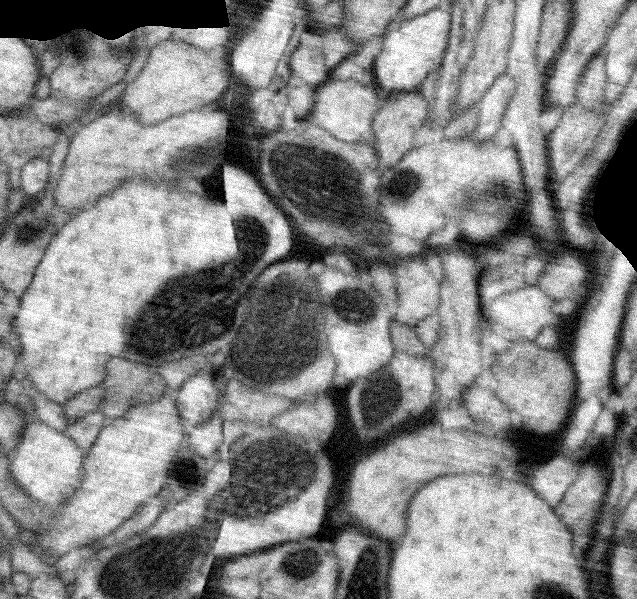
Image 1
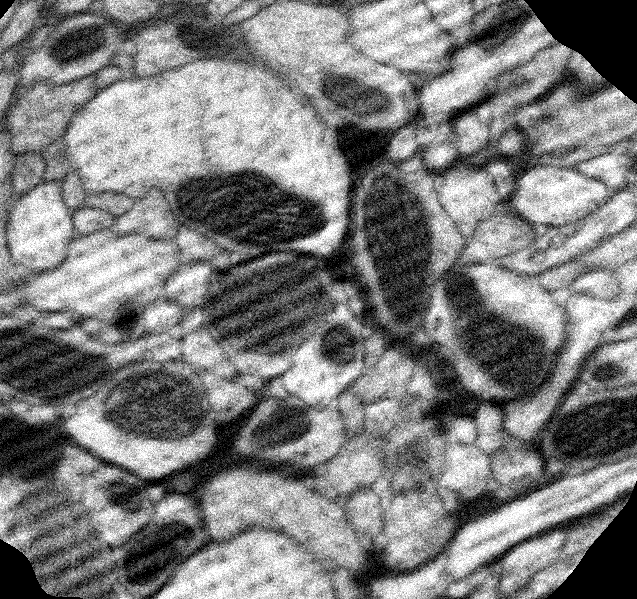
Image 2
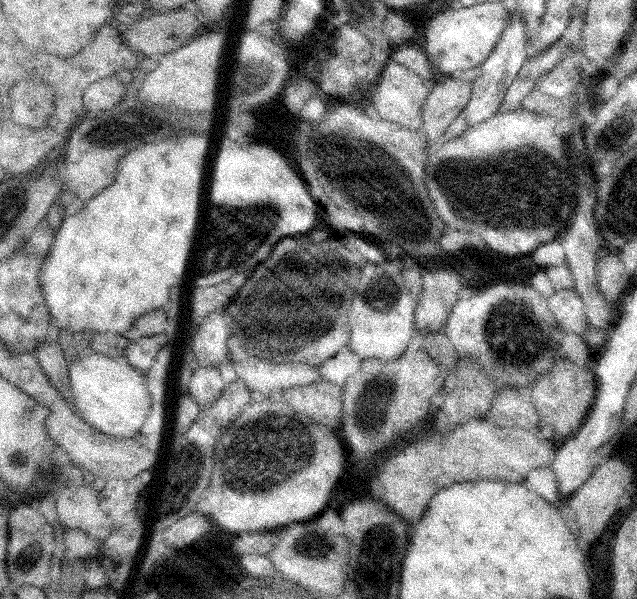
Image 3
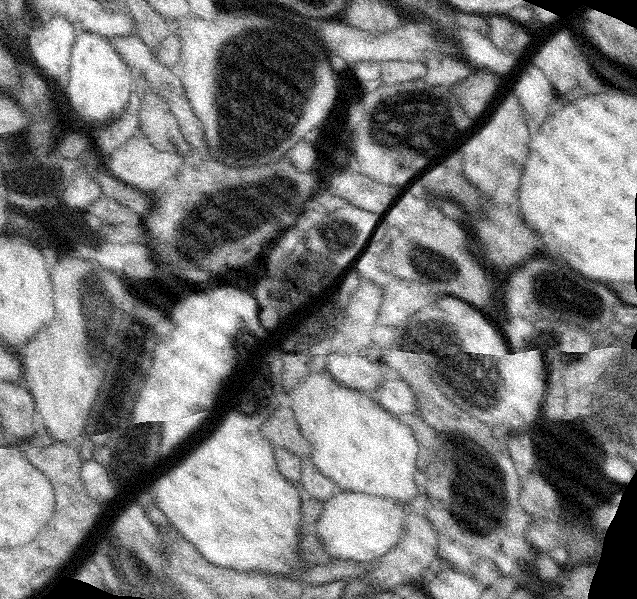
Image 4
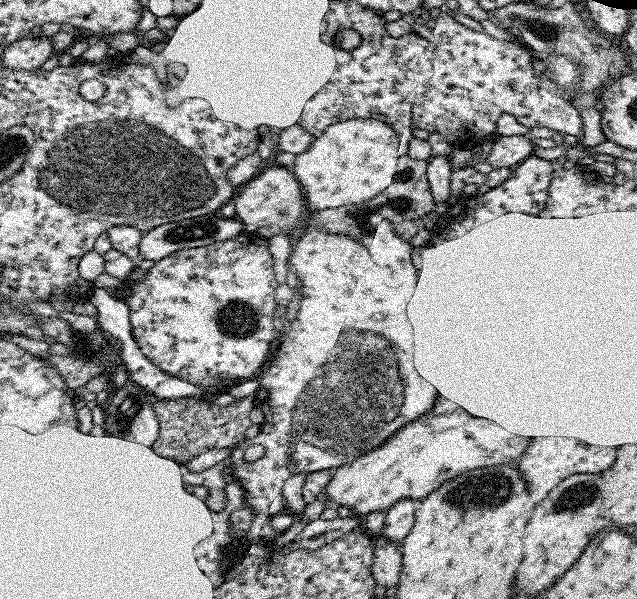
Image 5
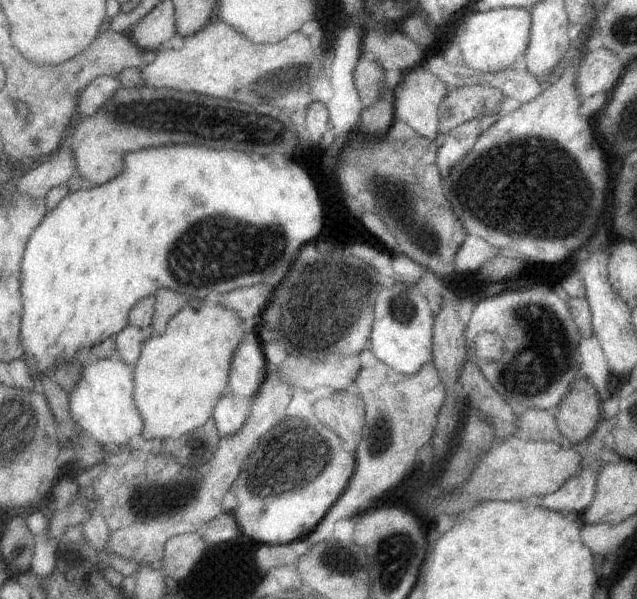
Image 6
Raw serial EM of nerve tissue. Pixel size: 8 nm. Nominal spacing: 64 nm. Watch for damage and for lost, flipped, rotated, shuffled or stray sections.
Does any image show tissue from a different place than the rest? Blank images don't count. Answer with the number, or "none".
5

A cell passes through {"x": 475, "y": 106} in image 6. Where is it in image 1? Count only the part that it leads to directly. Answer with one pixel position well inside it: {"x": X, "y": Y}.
{"x": 403, "y": 114}

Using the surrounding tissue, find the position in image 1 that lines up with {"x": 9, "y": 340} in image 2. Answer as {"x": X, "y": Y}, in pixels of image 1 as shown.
{"x": 113, "y": 570}

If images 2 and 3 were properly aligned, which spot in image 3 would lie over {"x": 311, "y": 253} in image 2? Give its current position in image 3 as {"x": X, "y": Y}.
{"x": 296, "y": 234}

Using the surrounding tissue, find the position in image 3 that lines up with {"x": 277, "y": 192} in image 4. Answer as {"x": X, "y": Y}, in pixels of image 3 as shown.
{"x": 417, "y": 232}

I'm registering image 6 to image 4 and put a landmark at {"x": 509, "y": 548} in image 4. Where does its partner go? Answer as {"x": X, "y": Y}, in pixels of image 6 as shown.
{"x": 119, "y": 540}

